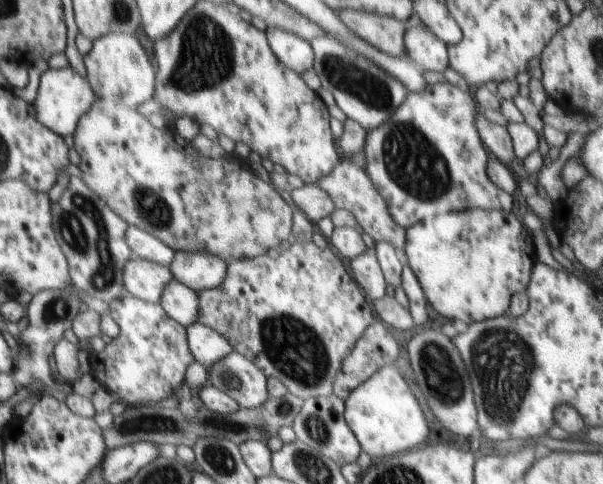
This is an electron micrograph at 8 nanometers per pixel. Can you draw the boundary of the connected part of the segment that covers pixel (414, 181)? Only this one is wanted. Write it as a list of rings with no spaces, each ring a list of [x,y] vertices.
[[[449,82],[428,83],[424,91],[408,92],[402,105],[380,127],[367,132],[364,144],[366,173],[387,203],[393,220],[405,229],[414,227],[416,221],[420,221],[418,211],[422,201],[440,199],[444,195],[456,211],[470,207],[508,211],[512,209],[512,197],[486,175],[488,153],[474,123],[474,99],[468,92]]]

